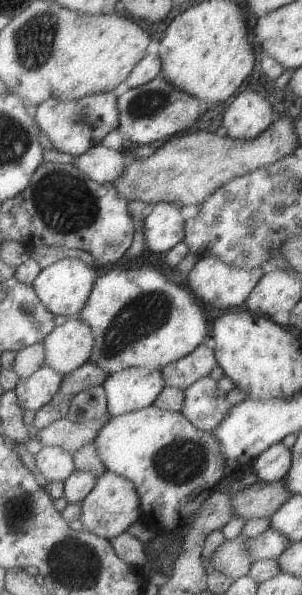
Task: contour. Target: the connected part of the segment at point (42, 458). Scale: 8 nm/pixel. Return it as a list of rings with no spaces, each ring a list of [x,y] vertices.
[[[43,446],[34,455],[34,460],[36,469],[41,472],[47,482],[63,484],[76,470],[72,453],[57,446]]]

